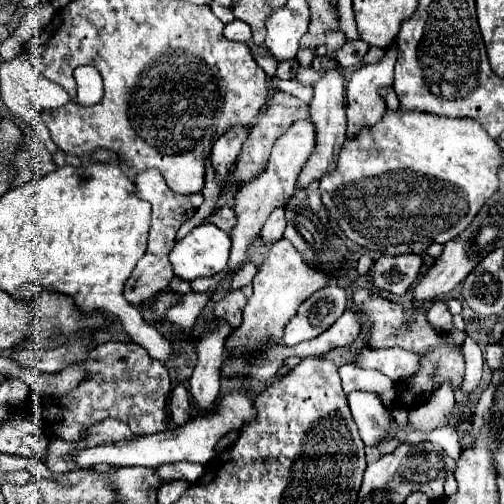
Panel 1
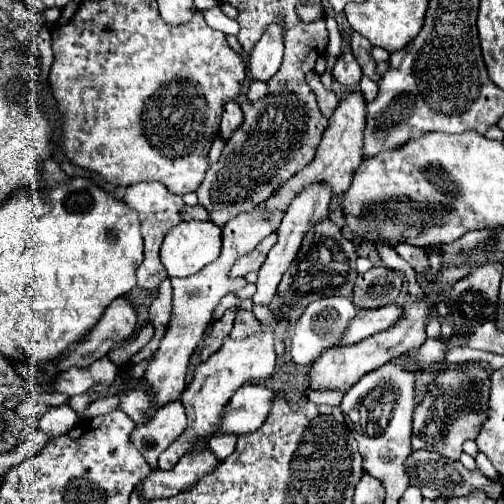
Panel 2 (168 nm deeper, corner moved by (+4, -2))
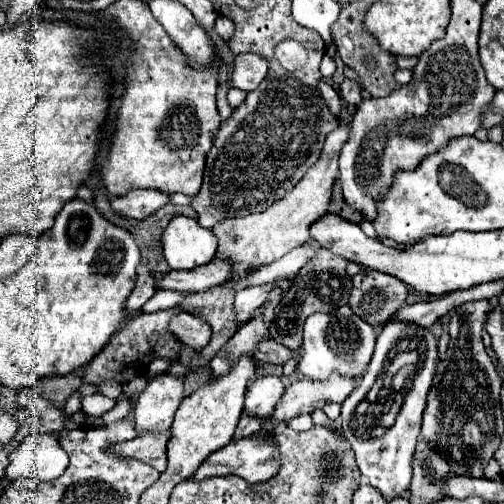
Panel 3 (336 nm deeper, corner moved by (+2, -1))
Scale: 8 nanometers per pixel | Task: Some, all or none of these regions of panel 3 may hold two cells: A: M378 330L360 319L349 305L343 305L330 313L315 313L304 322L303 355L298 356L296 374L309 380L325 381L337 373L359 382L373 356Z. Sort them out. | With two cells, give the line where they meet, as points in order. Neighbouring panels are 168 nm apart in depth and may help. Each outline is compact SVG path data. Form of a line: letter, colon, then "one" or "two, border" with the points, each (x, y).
A: one

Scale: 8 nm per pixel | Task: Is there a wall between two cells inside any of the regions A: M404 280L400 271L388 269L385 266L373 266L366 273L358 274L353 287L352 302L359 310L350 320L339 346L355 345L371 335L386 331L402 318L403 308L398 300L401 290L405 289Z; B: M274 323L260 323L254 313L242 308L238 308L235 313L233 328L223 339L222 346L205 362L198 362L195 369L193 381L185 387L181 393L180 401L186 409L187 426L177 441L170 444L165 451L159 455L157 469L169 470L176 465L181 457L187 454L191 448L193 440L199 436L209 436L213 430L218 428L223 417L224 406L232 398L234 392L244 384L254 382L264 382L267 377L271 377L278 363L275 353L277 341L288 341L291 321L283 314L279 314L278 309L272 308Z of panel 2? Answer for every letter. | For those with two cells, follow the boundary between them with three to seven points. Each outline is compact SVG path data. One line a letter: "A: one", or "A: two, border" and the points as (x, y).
A: two, border (398, 303), (374, 308), (359, 308)
B: two, border (259, 322), (258, 328), (246, 336), (240, 338), (229, 336)

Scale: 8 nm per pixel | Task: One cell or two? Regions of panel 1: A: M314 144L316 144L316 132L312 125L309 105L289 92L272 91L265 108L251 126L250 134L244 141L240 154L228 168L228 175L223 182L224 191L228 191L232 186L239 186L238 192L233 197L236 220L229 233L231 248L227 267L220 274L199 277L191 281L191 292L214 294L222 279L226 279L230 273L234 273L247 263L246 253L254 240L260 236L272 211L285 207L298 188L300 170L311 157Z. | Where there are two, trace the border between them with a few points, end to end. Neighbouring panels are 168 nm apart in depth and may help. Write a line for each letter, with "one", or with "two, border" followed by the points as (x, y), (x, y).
A: two, border (310, 120), (304, 119), (294, 122), (273, 144), (270, 156), (263, 170), (239, 186)

